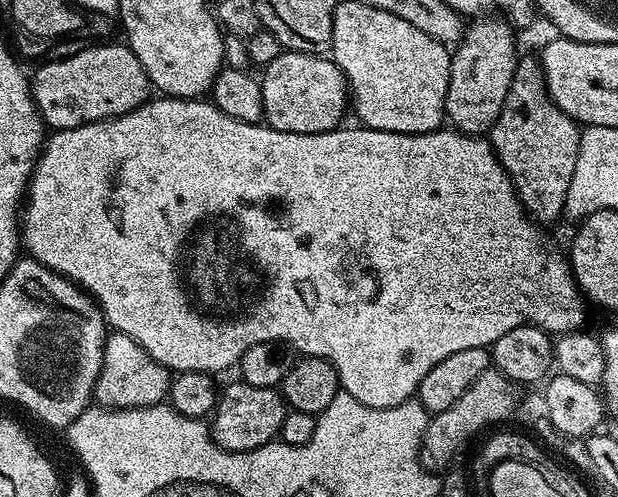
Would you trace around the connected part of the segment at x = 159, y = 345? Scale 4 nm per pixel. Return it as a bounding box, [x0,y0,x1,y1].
[20,94,587,408]

